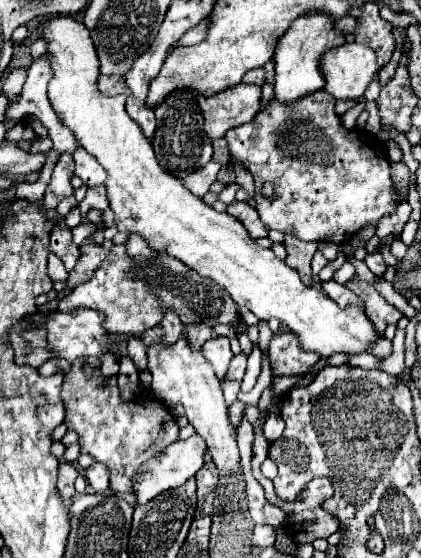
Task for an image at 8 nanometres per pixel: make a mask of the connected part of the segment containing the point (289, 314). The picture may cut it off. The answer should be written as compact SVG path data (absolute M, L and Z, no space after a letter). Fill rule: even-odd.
M54 17L42 27L42 35L48 41L46 55L54 71L48 85L48 99L58 119L108 171L106 189L118 231L138 233L154 251L168 253L202 277L210 277L226 289L238 307L248 307L260 321L280 319L298 335L300 349L304 351L314 351L322 357L334 353L370 353L372 343L380 341L382 335L364 309L340 309L324 291L306 287L296 269L278 259L272 249L258 247L236 217L214 211L200 197L192 195L180 179L160 169L140 125L126 115L126 97L100 95L96 49L92 47L88 29L80 21Z

